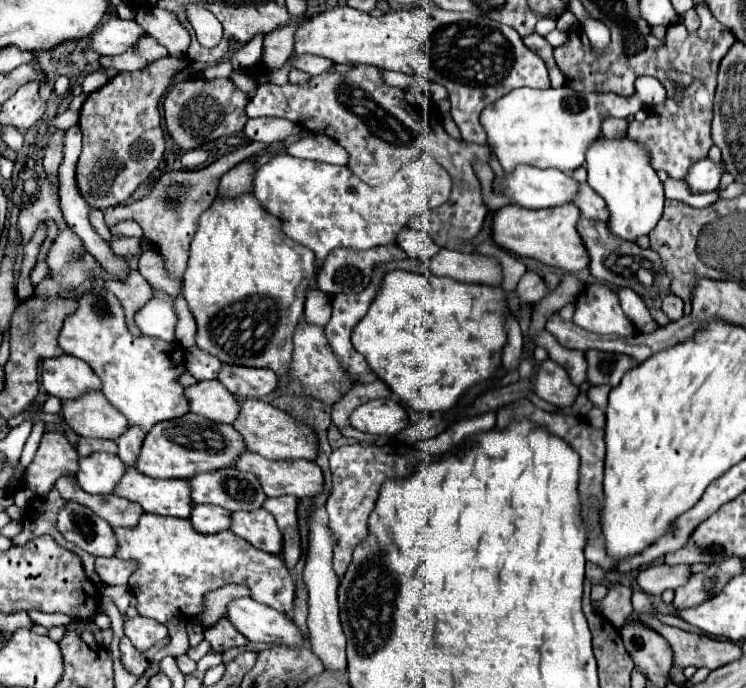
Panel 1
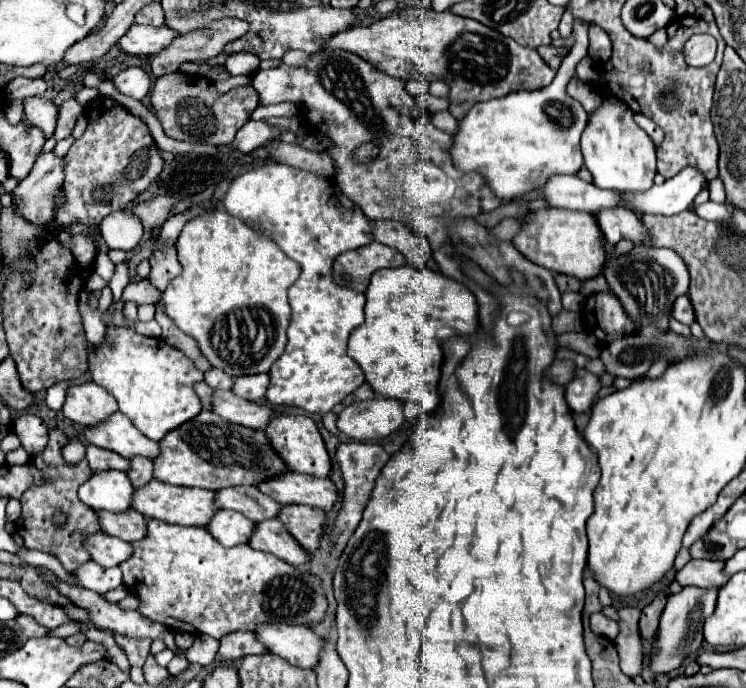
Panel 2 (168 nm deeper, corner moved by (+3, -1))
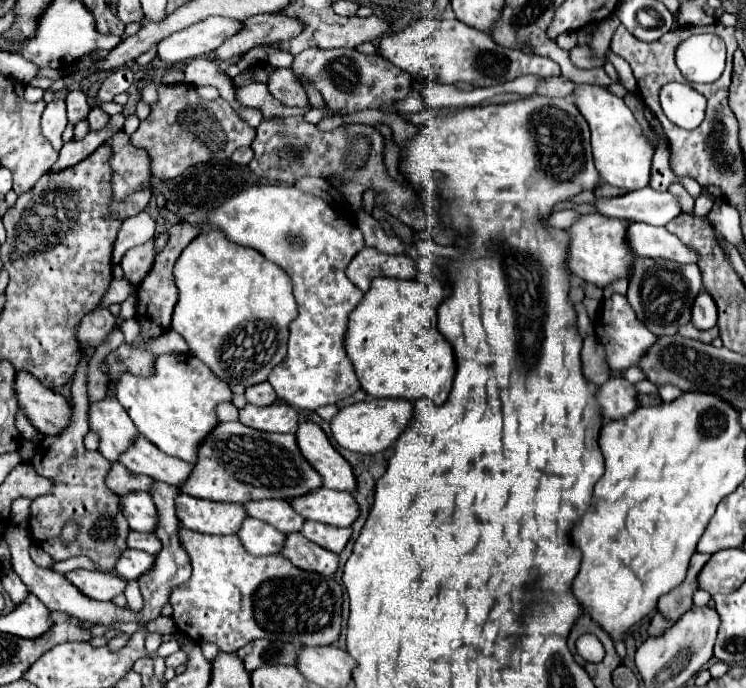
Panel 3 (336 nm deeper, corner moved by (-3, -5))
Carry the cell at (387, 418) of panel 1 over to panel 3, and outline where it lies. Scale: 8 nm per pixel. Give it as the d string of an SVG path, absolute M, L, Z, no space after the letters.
M367 399L361 403L353 403L345 409L341 409L333 421L331 421L331 431L335 441L355 453L379 453L389 449L397 437L403 433L407 427L409 419L413 415L413 403L405 399Z

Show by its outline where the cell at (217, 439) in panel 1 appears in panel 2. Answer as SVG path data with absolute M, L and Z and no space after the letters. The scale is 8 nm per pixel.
M201 411L195 419L167 433L167 437L159 441L159 445L161 455L153 461L155 479L169 485L201 487L217 491L223 487L257 485L261 481L273 479L289 471L279 453L273 451L265 431L227 423L225 419L221 419L211 411Z

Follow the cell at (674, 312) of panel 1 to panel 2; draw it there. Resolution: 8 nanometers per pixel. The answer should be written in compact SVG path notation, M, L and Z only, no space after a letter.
M683 295L683 297L679 297L679 299L675 301L673 317L675 317L677 321L685 323L685 325L691 325L691 323L695 321L695 311L693 311L691 301L689 301L689 297L687 297L687 295Z

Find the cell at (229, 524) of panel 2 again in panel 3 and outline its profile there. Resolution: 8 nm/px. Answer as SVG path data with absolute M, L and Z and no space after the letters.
M247 517L237 531L237 537L245 551L249 551L251 555L277 555L281 551L285 535L269 523Z

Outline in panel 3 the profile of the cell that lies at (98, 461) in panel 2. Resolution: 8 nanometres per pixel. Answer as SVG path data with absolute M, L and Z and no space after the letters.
M113 463L109 473L105 475L105 483L113 493L123 495L127 491L149 491L149 487L153 485L153 479L145 475L133 475L121 463Z

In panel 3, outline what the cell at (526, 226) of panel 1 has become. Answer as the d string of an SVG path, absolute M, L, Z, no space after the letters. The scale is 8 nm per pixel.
M597 213L579 215L577 221L569 229L565 229L569 235L569 273L597 287L605 287L613 279L627 277L633 253L629 251L629 247L625 247L625 225L629 223L621 223L621 219L605 219Z

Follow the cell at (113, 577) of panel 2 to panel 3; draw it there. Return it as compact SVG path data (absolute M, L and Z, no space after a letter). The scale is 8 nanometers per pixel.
M75 569L71 573L65 573L65 577L91 599L97 601L111 601L119 593L125 591L125 581L117 575L103 573L103 571L87 571L87 569Z

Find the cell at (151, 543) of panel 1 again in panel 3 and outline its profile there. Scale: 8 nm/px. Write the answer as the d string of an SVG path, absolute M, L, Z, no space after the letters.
M181 527L179 543L187 551L193 565L193 575L189 581L175 587L169 595L169 603L173 607L171 619L177 625L179 635L197 643L215 643L225 653L233 653L245 643L263 637L295 645L331 645L339 639L343 597L341 585L335 583L333 577L297 569L281 555L253 557L241 547L235 535L203 535Z

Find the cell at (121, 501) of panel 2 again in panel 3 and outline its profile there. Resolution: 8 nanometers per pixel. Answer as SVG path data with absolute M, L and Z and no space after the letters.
M133 491L133 493L121 495L119 505L121 505L121 511L123 511L125 519L129 521L131 529L153 533L153 527L157 523L157 511L155 511L155 505L153 505L149 493Z

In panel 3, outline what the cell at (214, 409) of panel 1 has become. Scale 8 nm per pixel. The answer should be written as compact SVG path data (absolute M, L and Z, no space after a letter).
M247 403L239 409L239 421L247 427L269 431L269 433L295 433L297 431L297 411L285 403L257 407Z

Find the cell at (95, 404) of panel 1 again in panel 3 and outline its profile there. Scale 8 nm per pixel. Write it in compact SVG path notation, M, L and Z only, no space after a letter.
M137 435L129 449L119 455L119 463L123 463L133 473L143 473L155 481L171 483L175 487L179 487L193 469L191 463L185 463L177 457L169 457L143 435Z

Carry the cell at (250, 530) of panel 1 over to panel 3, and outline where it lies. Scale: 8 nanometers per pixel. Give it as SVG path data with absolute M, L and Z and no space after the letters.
M287 533L281 549L281 557L289 559L295 567L305 571L315 571L321 575L333 575L339 557L323 547L311 543L301 533Z

